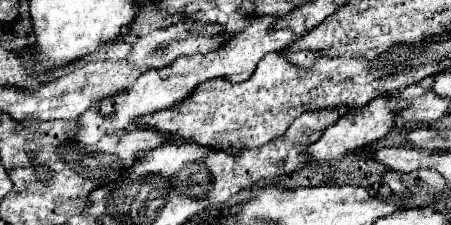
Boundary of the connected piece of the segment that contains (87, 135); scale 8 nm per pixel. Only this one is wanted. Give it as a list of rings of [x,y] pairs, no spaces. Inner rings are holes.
[[[253,17],[243,33],[233,35],[219,49],[215,49],[215,51],[211,51],[207,55],[201,55],[201,53],[185,55],[185,57],[175,59],[171,65],[167,65],[163,69],[147,71],[145,75],[141,75],[135,81],[135,85],[131,89],[127,89],[125,93],[121,93],[117,97],[113,115],[101,117],[97,113],[97,109],[93,109],[93,107],[89,111],[85,111],[81,115],[83,129],[75,135],[75,141],[91,145],[91,143],[97,143],[97,139],[101,139],[101,135],[111,135],[113,131],[123,131],[123,129],[135,127],[137,119],[141,119],[141,115],[149,115],[153,111],[159,111],[159,109],[165,109],[165,107],[171,107],[171,105],[179,103],[181,99],[191,95],[191,91],[199,83],[203,83],[205,79],[211,79],[211,77],[217,77],[217,75],[225,73],[233,83],[247,81],[253,75],[257,63],[267,53],[281,53],[295,39],[293,31],[275,31],[275,21],[277,19],[279,17]]]

